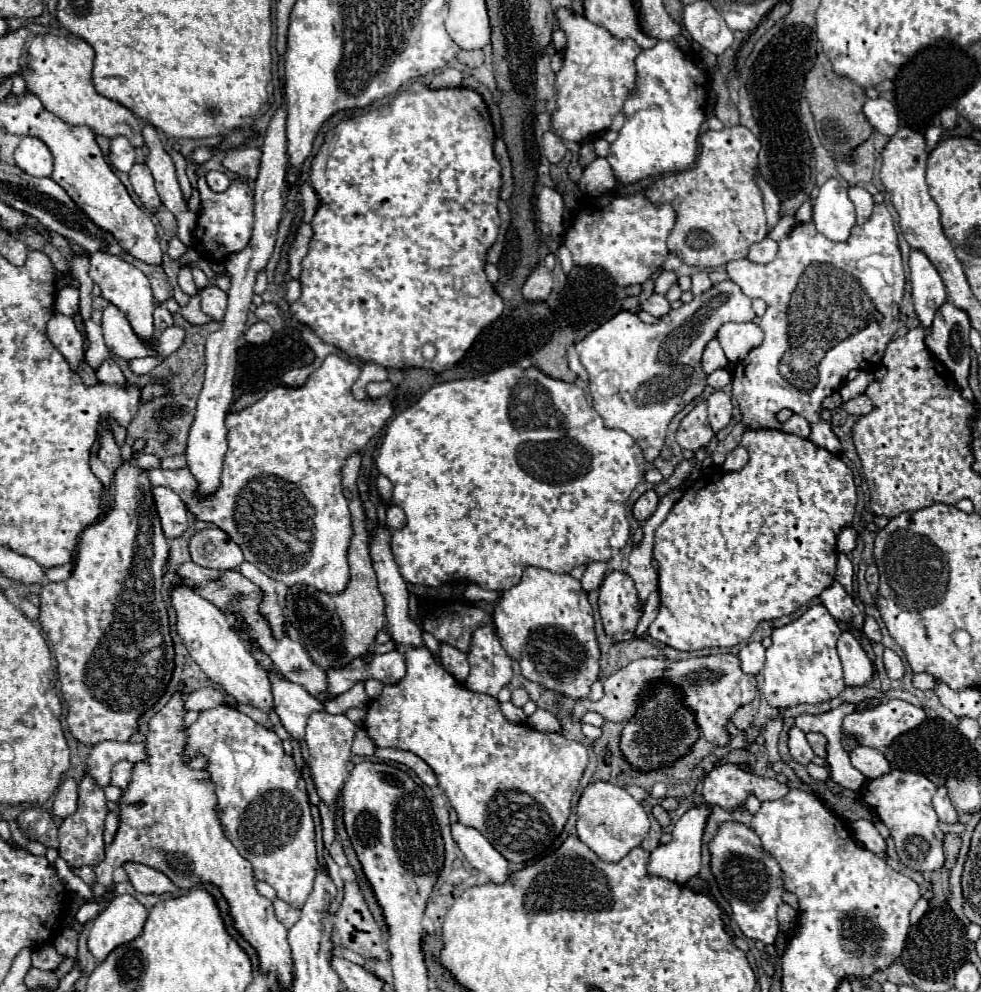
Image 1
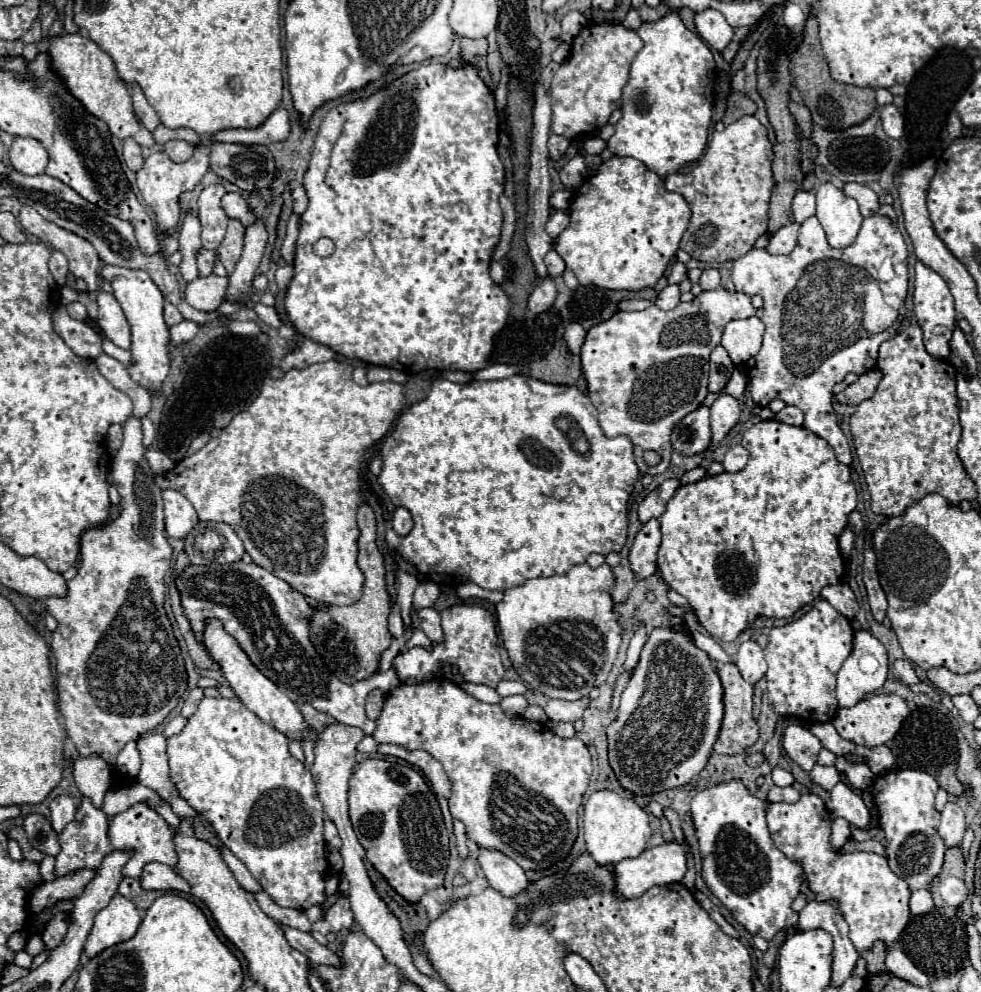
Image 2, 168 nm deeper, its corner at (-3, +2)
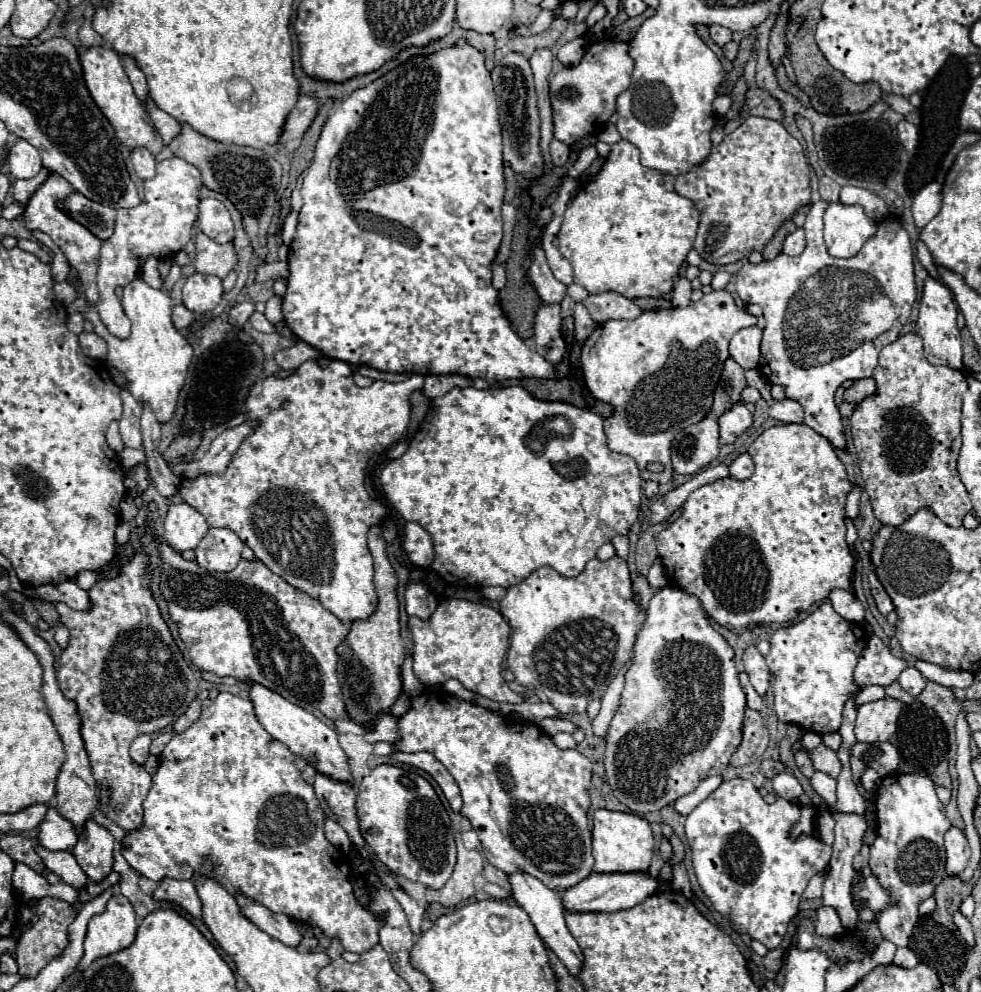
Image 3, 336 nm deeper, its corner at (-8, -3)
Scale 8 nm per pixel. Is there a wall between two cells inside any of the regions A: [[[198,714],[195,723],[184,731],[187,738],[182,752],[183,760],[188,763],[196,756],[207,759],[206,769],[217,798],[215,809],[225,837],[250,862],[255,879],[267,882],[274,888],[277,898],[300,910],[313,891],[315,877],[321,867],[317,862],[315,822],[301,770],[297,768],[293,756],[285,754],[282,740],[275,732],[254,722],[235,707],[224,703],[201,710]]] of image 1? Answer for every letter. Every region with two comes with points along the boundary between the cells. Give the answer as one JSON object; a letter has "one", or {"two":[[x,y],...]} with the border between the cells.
{"A":"one"}

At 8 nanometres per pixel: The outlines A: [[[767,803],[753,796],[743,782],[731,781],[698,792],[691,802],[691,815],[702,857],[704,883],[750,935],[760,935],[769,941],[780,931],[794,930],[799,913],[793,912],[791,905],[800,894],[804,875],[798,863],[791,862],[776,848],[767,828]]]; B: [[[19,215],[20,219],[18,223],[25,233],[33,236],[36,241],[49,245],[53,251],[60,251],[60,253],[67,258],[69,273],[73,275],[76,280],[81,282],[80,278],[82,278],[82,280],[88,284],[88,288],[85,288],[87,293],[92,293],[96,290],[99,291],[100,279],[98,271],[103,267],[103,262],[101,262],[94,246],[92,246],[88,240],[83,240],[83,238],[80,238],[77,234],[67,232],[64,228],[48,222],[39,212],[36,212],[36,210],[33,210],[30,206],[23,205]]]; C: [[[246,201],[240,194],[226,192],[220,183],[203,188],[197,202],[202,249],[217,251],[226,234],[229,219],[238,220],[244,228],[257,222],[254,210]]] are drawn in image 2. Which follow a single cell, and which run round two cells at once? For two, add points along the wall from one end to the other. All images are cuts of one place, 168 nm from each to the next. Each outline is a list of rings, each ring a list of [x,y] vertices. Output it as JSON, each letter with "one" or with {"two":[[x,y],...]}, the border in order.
{"A":"one","B":"one","C":{"two":[[227,192],[220,199],[220,204],[225,215],[229,218]]}}

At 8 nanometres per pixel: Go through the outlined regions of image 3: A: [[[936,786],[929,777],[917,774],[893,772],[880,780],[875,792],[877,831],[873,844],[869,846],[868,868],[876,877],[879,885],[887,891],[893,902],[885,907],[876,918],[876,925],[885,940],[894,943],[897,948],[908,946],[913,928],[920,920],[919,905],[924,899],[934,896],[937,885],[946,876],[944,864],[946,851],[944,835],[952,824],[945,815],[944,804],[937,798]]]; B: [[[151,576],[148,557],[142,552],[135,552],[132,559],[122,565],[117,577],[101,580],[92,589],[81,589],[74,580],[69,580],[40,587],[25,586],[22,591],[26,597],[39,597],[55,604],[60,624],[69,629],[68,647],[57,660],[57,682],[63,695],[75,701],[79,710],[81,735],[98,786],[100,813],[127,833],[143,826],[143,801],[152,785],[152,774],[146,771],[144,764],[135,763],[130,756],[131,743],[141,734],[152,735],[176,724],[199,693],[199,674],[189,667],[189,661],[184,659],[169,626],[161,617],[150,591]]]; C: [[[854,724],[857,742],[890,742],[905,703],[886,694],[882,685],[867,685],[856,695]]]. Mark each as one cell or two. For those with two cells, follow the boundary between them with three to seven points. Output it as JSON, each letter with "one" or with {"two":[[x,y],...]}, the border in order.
{"A":"one","B":{"two":[[88,590],[91,603],[88,610],[76,610],[62,601],[54,603]]},"C":{"two":[[887,695],[878,700],[862,704],[858,708]]}}

